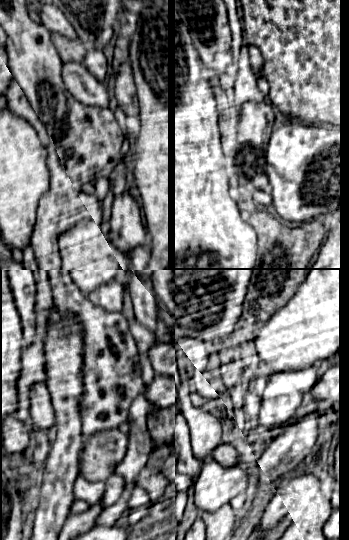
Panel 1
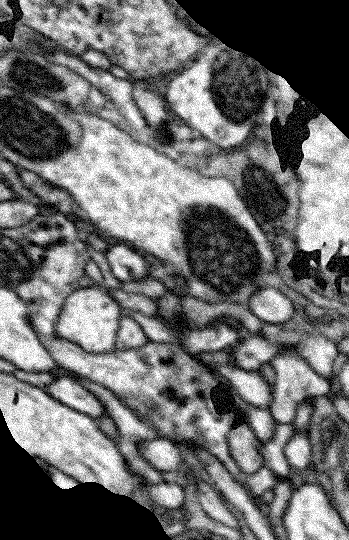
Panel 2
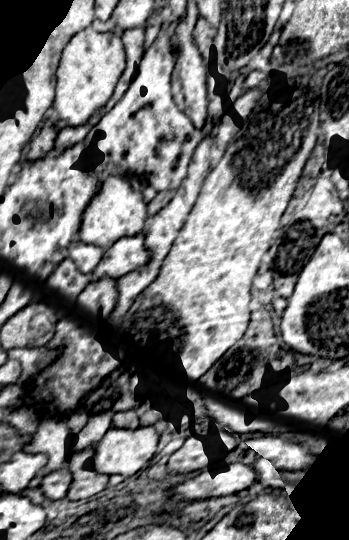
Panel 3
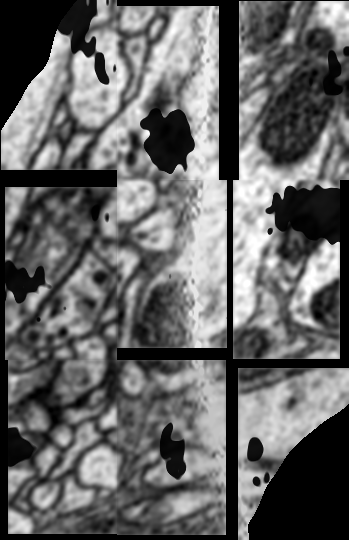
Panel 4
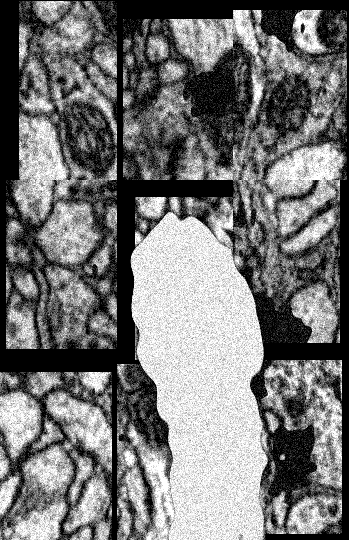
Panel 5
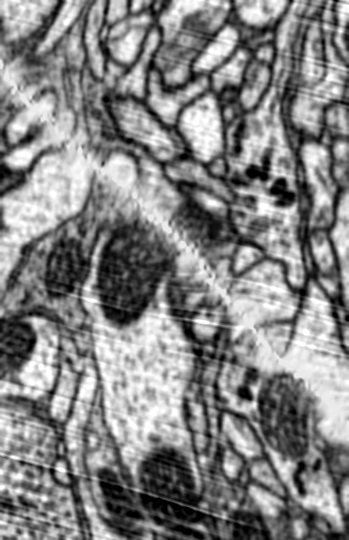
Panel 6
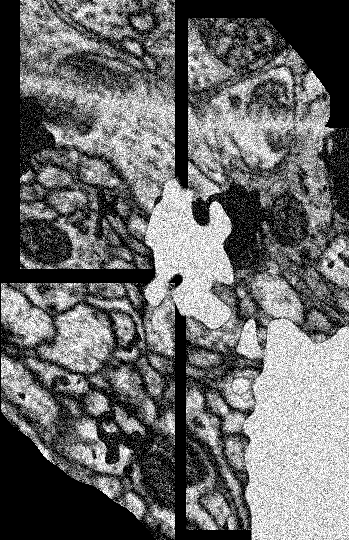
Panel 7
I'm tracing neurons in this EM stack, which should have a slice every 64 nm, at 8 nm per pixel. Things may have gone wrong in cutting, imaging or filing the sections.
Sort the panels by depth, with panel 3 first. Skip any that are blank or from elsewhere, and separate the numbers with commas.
3, 4, 1, 2, 6, 5, 7

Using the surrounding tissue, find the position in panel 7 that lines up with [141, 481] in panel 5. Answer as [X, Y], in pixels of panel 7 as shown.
[90, 163]

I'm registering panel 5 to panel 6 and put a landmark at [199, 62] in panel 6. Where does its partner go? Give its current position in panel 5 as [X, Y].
[23, 480]

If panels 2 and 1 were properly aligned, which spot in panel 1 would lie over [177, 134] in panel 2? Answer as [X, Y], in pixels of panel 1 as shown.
[255, 167]

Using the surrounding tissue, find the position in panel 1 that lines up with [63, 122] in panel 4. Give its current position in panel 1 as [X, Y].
[1, 233]

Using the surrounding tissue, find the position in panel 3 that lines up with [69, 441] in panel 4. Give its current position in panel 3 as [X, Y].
[81, 426]

